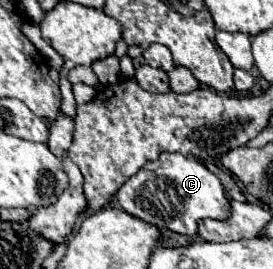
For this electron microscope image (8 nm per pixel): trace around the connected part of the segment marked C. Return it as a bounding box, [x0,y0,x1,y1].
[116,152,230,238]

